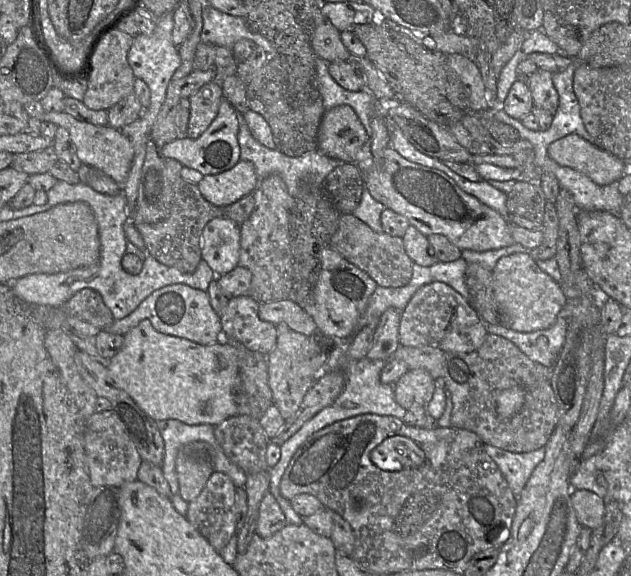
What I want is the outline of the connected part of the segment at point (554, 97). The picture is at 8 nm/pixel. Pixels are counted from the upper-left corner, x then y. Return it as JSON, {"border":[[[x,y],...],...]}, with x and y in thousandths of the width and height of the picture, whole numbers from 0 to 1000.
{"border":[[[853,118],[835,132],[832,141],[842,160],[846,184],[878,200],[884,189],[886,167],[875,142],[875,127]]]}

